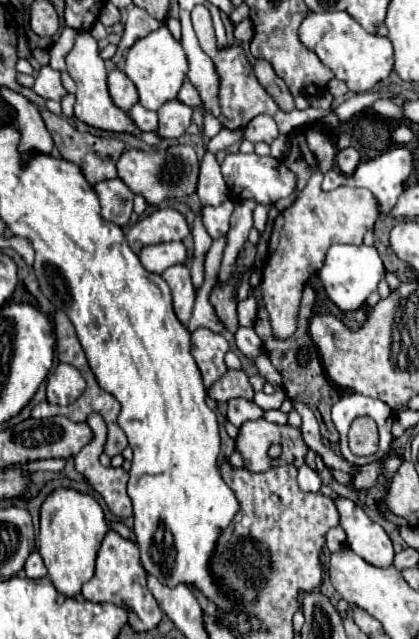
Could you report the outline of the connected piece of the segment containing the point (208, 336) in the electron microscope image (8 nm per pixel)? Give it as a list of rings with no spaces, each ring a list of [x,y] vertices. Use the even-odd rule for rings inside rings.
[[[201,327],[201,329],[193,331],[191,347],[193,347],[191,355],[201,371],[205,389],[209,389],[215,381],[219,381],[227,373],[227,365],[225,365],[223,357],[229,351],[229,345],[221,335]]]

